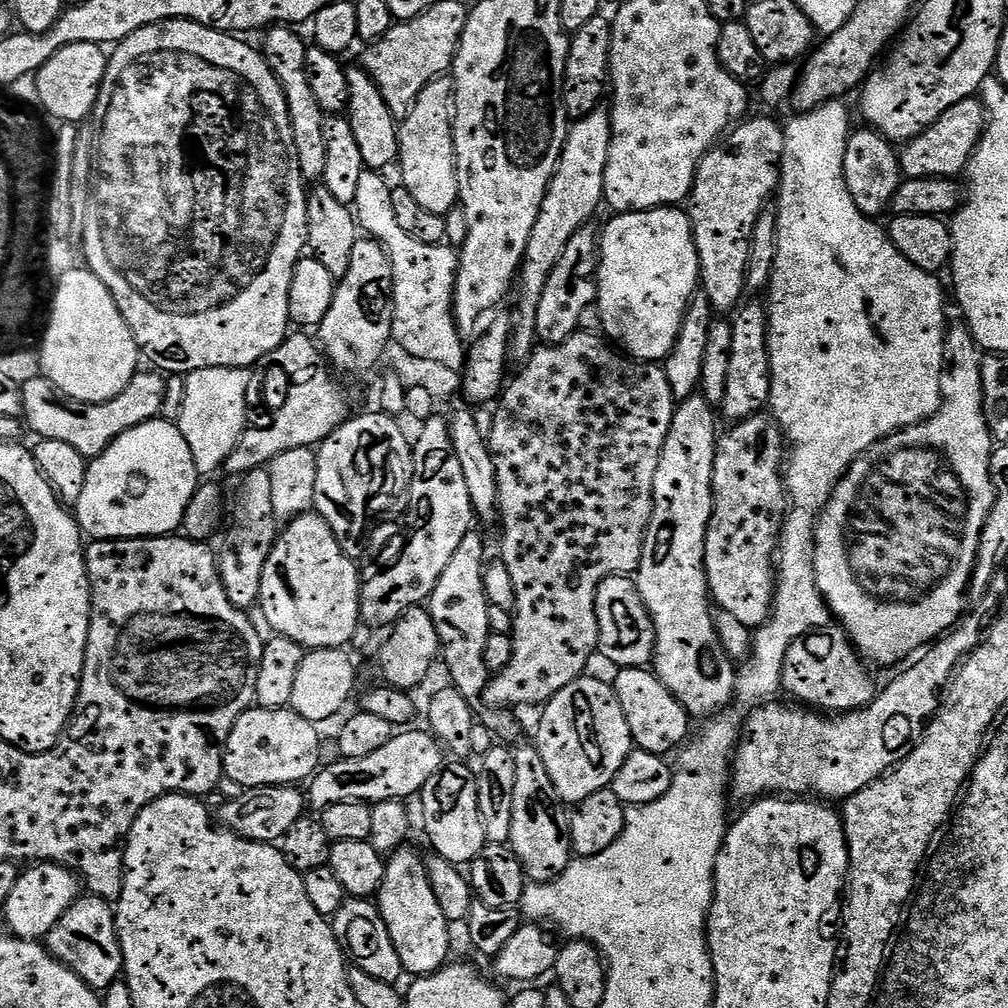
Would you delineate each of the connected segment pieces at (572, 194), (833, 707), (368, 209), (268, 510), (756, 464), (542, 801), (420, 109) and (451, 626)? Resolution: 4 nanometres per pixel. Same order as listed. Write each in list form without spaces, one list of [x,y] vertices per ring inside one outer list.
[[[597,110],[591,112],[586,118],[575,121],[568,129],[568,140],[560,155],[560,164],[556,167],[556,173],[552,175],[550,186],[546,190],[546,198],[542,198],[542,210],[538,210],[538,222],[534,222],[534,230],[530,242],[526,242],[526,254],[520,263],[518,273],[518,292],[520,288],[520,321],[515,321],[514,331],[510,341],[510,352],[518,361],[524,362],[532,355],[538,344],[536,335],[536,311],[542,298],[542,292],[546,290],[546,280],[550,278],[550,272],[554,266],[558,266],[558,258],[566,251],[566,246],[578,230],[589,223],[588,220],[604,204],[604,175],[606,174],[606,162],[610,158],[610,142],[612,141],[612,117],[607,111]]]
[[[820,630],[815,634],[809,634],[803,640],[796,640],[786,652],[782,674],[780,675],[780,687],[786,693],[789,692],[793,701],[807,706],[813,710],[819,710],[825,714],[843,714],[845,712],[857,712],[859,708],[867,708],[878,693],[877,686],[872,685],[868,677],[868,668],[862,659],[857,646],[849,639],[849,634],[843,630]]]
[[[366,170],[358,182],[358,193],[352,205],[357,225],[387,250],[394,270],[395,312],[392,339],[412,356],[438,362],[441,369],[456,374],[466,367],[466,348],[460,345],[462,333],[456,327],[452,299],[456,293],[456,275],[460,258],[455,247],[447,243],[428,244],[410,237],[394,215],[392,188],[381,173]]]
[[[268,468],[250,470],[239,484],[236,505],[230,508],[232,525],[224,536],[224,545],[218,548],[218,563],[222,584],[230,602],[239,608],[252,610],[260,602],[262,570],[266,566],[266,558],[270,558],[270,550],[276,544],[278,521],[274,514],[274,493],[270,490]]]
[[[771,415],[741,420],[719,437],[712,475],[712,521],[704,543],[710,595],[742,626],[759,630],[772,616],[780,534],[790,511],[786,487],[786,435]]]
[[[535,746],[515,749],[518,775],[514,781],[514,822],[510,826],[512,853],[524,867],[525,877],[534,884],[548,884],[556,880],[573,863],[570,812],[556,795],[554,782],[546,771],[546,762]]]
[[[445,74],[432,80],[420,93],[410,114],[399,125],[400,159],[398,169],[402,186],[414,194],[414,198],[430,214],[447,216],[457,207],[460,187],[456,177],[456,151],[452,137],[452,113],[454,111],[454,85],[451,75]]]
[[[473,530],[462,538],[454,558],[450,558],[438,586],[434,586],[426,601],[426,609],[432,616],[437,636],[440,639],[444,668],[452,675],[451,687],[457,688],[469,703],[476,704],[483,699],[484,691],[490,679],[486,662],[486,642],[492,635],[488,595],[484,585],[486,559],[484,560],[484,540]]]

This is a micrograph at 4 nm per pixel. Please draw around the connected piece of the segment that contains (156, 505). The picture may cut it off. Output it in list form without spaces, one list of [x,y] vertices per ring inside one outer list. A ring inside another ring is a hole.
[[[157,418],[134,430],[126,430],[105,452],[88,465],[82,498],[74,505],[81,533],[92,540],[143,540],[146,536],[170,536],[183,525],[188,503],[198,489],[194,454],[182,438],[179,423]]]

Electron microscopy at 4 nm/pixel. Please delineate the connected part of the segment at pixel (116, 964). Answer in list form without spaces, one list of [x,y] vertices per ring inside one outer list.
[[[81,895],[58,918],[46,937],[46,947],[52,957],[61,960],[78,978],[82,978],[91,988],[103,990],[121,979],[124,970],[124,955],[120,936],[116,932],[116,914],[113,905],[101,896]]]

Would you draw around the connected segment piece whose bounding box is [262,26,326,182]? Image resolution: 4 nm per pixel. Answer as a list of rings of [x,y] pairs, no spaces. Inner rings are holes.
[[[273,26],[267,29],[262,47],[262,55],[272,68],[272,73],[284,91],[290,114],[290,126],[294,130],[294,146],[298,150],[298,166],[302,170],[305,181],[316,182],[326,170],[326,114],[322,106],[318,106],[318,98],[310,91],[310,81],[306,79],[306,54],[308,48],[292,26]]]

